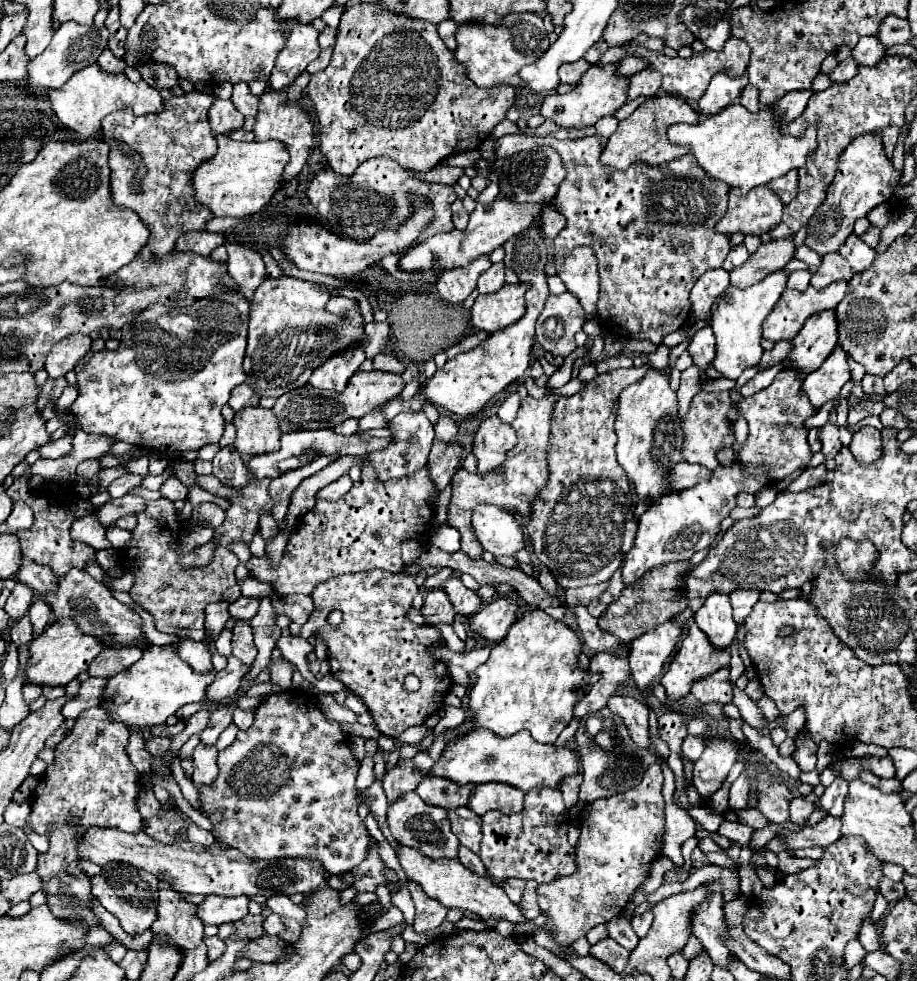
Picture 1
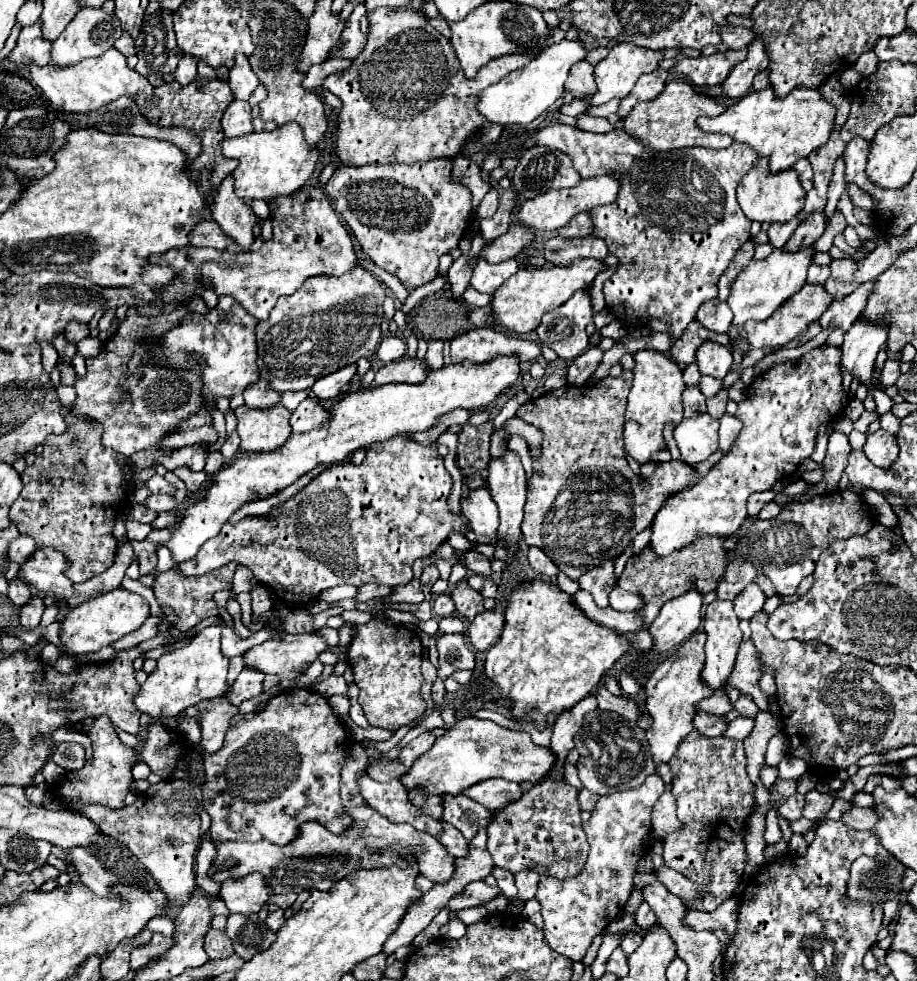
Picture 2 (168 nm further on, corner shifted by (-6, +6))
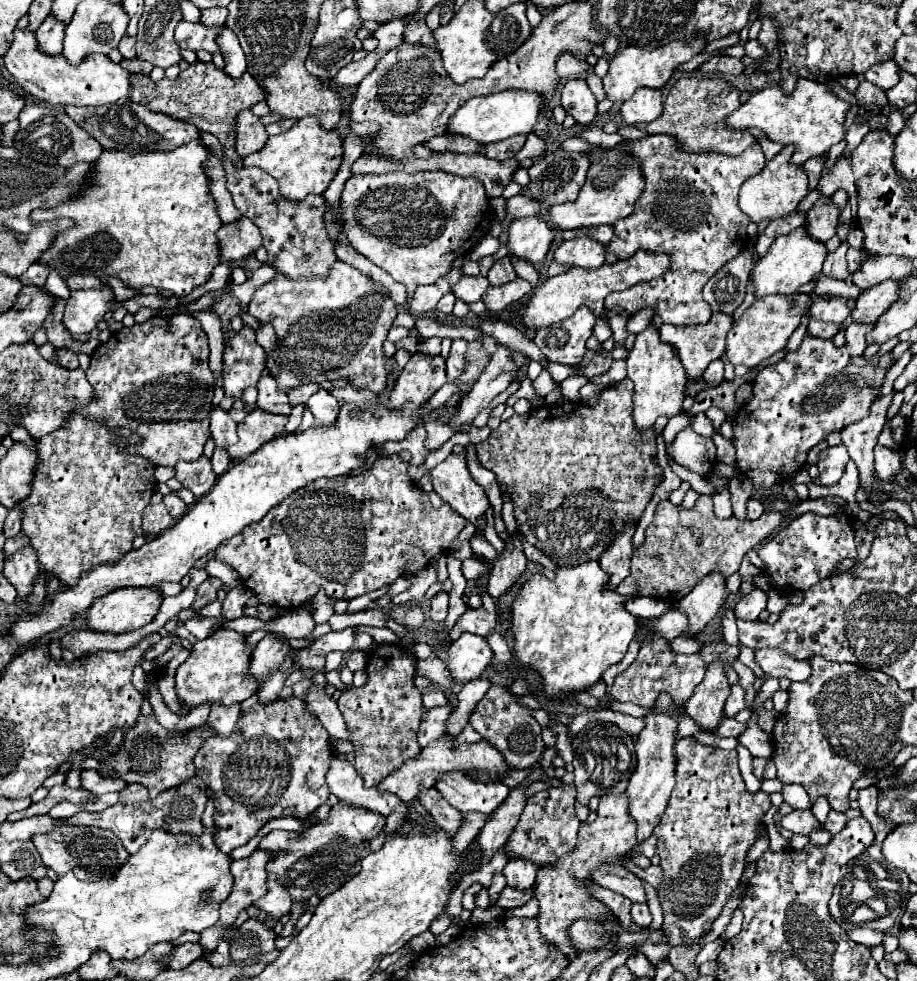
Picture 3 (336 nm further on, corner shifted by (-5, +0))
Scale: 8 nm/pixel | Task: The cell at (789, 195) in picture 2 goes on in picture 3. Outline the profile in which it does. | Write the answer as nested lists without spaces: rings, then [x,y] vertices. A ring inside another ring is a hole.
[[[791,146],[783,148],[773,160],[769,160],[765,164],[765,168],[759,174],[755,174],[743,182],[743,186],[739,190],[739,208],[749,216],[751,222],[759,224],[761,220],[771,222],[771,220],[783,218],[783,216],[795,212],[799,202],[807,196],[809,190],[807,190],[805,170],[801,166],[789,164],[789,158],[793,152],[795,150]]]

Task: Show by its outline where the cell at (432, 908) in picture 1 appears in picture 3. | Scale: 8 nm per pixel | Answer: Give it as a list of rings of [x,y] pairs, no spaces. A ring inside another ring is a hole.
[[[507,886],[507,888],[499,894],[495,906],[499,906],[499,908],[515,908],[515,906],[525,904],[529,898],[531,898],[531,890],[529,890],[529,892],[519,892],[519,890]]]

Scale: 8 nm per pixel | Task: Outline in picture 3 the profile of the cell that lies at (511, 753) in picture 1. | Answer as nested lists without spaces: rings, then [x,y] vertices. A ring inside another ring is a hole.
[[[443,736],[441,740],[435,740],[429,746],[425,746],[419,756],[415,756],[413,760],[407,760],[397,772],[387,776],[387,780],[383,780],[383,784],[379,784],[379,790],[393,792],[403,802],[413,802],[413,800],[417,800],[421,788],[433,788],[443,774],[467,772],[473,780],[483,782],[483,784],[491,784],[491,782],[503,782],[503,778],[507,776],[509,770],[511,770],[511,766],[505,762],[501,752],[495,750],[495,746],[489,744],[487,740],[479,740],[475,744],[455,746],[453,736]]]

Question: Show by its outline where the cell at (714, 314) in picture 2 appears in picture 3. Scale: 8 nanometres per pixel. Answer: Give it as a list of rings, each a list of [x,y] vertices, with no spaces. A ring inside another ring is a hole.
[[[713,312],[707,324],[677,328],[663,324],[659,328],[661,340],[665,344],[673,344],[679,350],[679,358],[687,370],[689,378],[701,378],[703,368],[711,360],[717,360],[725,350],[727,332],[733,326],[731,314]]]

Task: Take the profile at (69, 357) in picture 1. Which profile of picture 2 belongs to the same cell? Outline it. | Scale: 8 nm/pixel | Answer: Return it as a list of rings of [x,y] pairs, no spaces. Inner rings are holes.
[[[68,322],[68,330],[64,334],[68,342],[80,342],[82,338],[88,336],[88,326],[84,326],[82,322]]]

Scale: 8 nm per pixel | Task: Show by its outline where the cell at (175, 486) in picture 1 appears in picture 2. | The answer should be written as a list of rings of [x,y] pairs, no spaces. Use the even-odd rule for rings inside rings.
[[[182,466],[182,468],[176,468],[174,474],[186,484],[188,492],[198,492],[202,488],[202,484],[206,482],[208,474],[202,470],[202,472],[192,472],[188,466]]]

